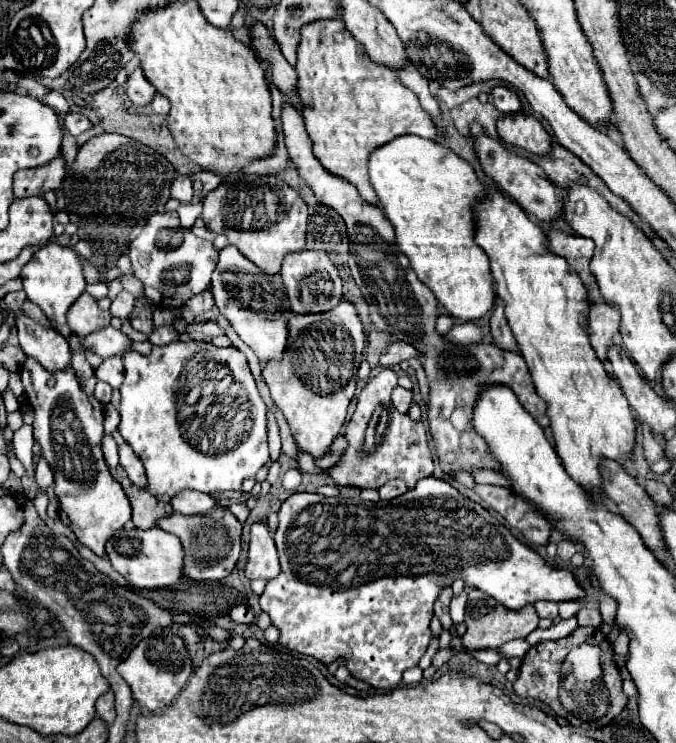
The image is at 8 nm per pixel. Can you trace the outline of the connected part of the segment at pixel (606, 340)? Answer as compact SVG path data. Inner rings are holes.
M598 301L590 309L590 337L592 347L598 353L598 357L608 363L608 349L612 345L612 337L620 329L620 313L612 307L608 307L604 301Z

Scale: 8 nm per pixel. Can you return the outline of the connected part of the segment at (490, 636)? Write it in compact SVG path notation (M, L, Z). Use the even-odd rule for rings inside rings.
M472 589L468 593L468 607L466 607L466 635L462 637L462 647L468 651L480 651L480 649L498 649L500 645L514 641L518 637L528 637L534 629L538 629L538 613L532 605L526 605L518 611L506 609L500 603L496 603L490 595Z

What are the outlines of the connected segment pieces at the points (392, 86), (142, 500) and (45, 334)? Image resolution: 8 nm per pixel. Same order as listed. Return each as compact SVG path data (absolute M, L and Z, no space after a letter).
M320 19L300 27L296 71L314 155L326 171L348 179L372 205L378 205L378 197L368 181L368 155L398 135L412 133L432 141L440 135L418 97L388 67L374 65L340 19Z
M114 467L112 475L116 481L120 481L120 485L124 487L130 505L132 505L132 523L136 529L152 529L158 525L158 519L162 519L162 515L168 515L168 505L160 499L156 499L154 495L150 495L148 491L140 491L136 489L130 479L124 475L124 469Z
M24 291L8 293L2 299L2 303L16 317L18 339L20 339L20 347L24 349L24 353L28 357L34 357L50 373L56 373L56 371L70 367L72 365L72 359L70 359L72 351L70 351L68 341L58 331L46 329L46 327L38 325L36 321L32 321L30 317L26 317L22 311L24 301L26 301Z

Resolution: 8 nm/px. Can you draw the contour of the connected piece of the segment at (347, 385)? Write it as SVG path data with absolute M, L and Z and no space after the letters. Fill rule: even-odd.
M350 301L338 303L332 311L320 315L296 315L288 319L288 347L280 361L268 361L262 377L270 389L274 403L284 413L298 449L312 457L322 457L330 443L338 437L348 405L356 389L356 371L368 345L366 329L360 321L356 305ZM292 363L314 363L312 377L298 377Z

